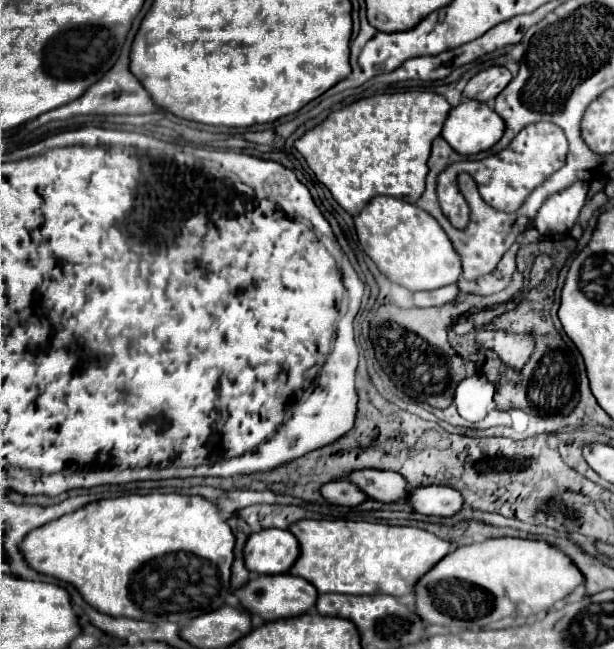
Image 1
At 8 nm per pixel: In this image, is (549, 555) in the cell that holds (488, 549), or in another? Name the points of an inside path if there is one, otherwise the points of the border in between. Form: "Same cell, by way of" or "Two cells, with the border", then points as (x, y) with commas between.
Same cell, by way of (519, 550)

